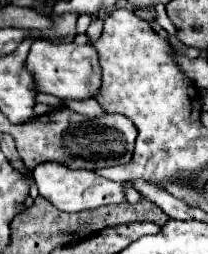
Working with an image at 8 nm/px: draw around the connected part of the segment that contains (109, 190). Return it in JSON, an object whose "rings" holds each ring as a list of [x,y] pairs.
{"rings":[[[41,163],[31,173],[39,189],[39,195],[45,197],[49,203],[53,203],[59,211],[85,211],[85,209],[97,209],[101,205],[125,201],[121,185],[97,175],[95,171],[69,169],[61,163]]]}

